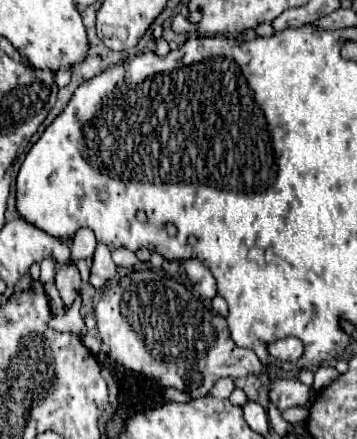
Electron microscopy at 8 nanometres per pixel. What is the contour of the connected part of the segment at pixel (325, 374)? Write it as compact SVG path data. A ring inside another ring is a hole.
M320 368L320 370L316 370L316 374L314 374L314 384L312 384L312 388L314 388L316 392L320 392L324 386L328 386L328 382L334 382L338 376L340 376L340 374L338 374L336 368Z

